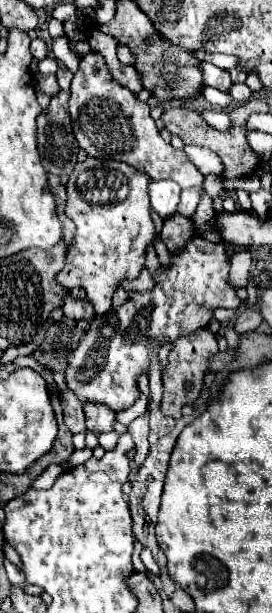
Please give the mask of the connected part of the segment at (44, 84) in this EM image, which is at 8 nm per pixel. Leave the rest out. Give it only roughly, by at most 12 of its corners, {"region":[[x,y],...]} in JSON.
{"region":[[35,74],[35,86],[49,96],[59,92],[55,74]]}

